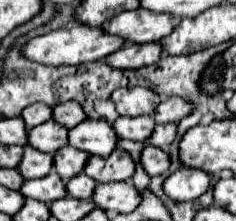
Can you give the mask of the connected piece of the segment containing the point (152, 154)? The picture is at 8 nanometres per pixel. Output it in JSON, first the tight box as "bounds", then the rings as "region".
{"bounds":[140,147,170,177],"region":[[[144,147],[142,151],[142,159],[140,163],[144,165],[144,169],[154,177],[154,175],[162,175],[168,167],[170,167],[170,153],[160,149],[160,147]]]}

